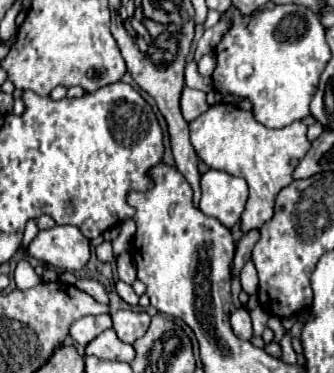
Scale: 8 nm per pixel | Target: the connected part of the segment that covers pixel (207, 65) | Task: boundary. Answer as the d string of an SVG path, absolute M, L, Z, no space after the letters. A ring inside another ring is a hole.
M206 53L198 63L198 71L202 77L210 77L214 73L214 67L216 67L216 55L214 53Z

